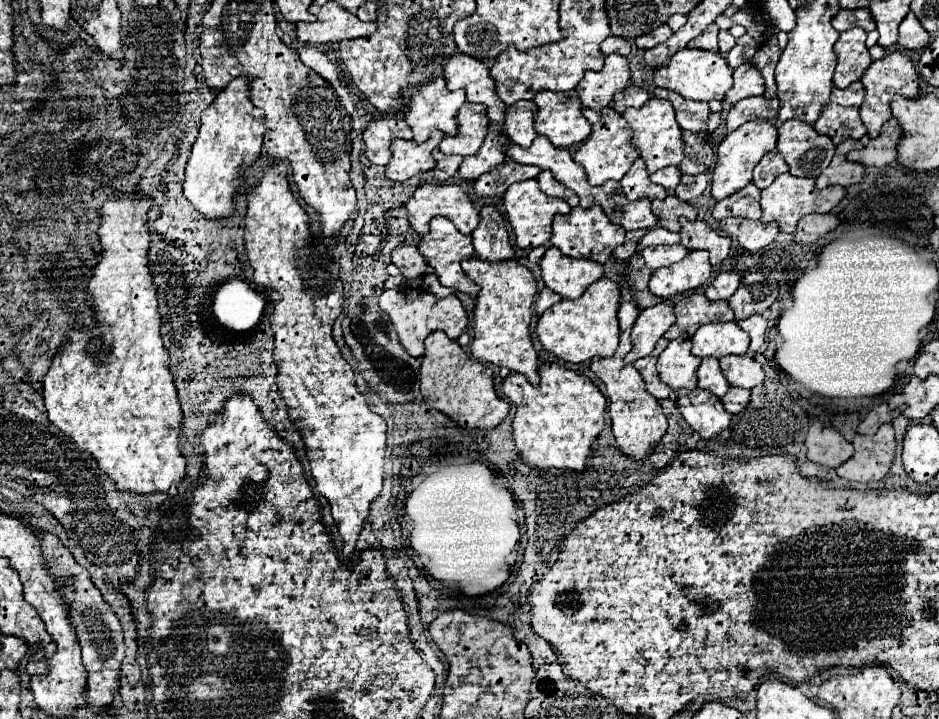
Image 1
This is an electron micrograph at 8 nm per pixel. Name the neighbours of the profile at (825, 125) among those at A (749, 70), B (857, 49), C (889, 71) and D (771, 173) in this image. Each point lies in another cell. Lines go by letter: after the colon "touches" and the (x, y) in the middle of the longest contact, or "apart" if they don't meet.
A: apart
B: touches (847, 85)
C: touches (861, 105)
D: apart

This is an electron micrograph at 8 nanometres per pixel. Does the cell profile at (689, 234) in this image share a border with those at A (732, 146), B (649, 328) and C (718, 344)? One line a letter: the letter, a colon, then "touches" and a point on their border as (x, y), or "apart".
A: apart
B: apart
C: apart

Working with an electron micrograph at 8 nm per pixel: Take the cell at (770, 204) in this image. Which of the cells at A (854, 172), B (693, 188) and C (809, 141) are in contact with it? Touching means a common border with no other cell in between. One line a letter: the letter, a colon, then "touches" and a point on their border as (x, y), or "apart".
A: touches (828, 186)
B: apart
C: touches (801, 176)

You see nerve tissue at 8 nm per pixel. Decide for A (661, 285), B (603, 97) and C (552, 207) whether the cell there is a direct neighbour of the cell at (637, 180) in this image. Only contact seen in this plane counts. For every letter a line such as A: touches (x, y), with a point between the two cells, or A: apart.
A: apart
B: apart
C: apart

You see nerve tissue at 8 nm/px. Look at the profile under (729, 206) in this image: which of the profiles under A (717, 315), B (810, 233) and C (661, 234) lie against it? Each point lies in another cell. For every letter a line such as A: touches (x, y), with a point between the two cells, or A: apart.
A: apart
B: apart
C: apart

